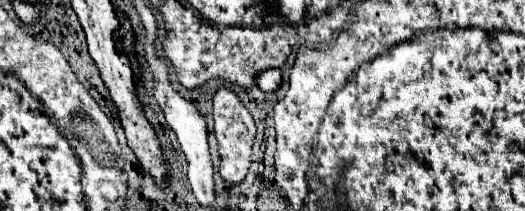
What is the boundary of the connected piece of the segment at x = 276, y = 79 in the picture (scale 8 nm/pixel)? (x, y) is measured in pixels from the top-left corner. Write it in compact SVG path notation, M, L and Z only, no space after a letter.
M267 69L257 77L257 87L263 91L277 91L281 85L281 69Z

